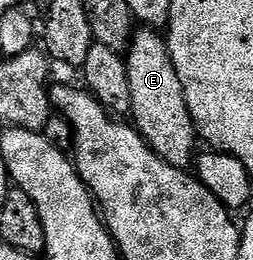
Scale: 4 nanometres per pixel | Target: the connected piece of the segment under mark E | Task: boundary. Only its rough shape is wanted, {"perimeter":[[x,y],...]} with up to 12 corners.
{"perimeter":[[140,27],[125,59],[133,127],[190,169],[197,129],[166,39]]}

